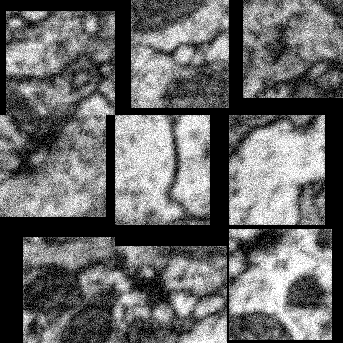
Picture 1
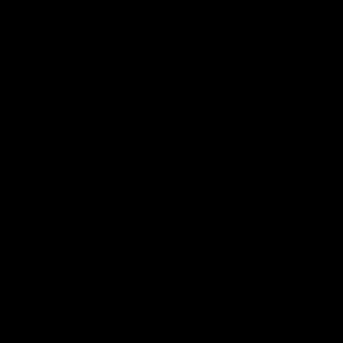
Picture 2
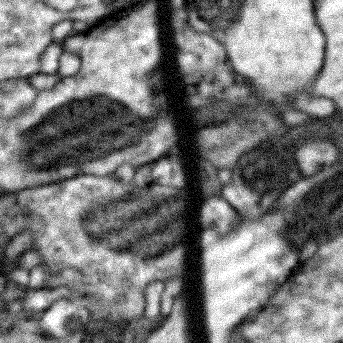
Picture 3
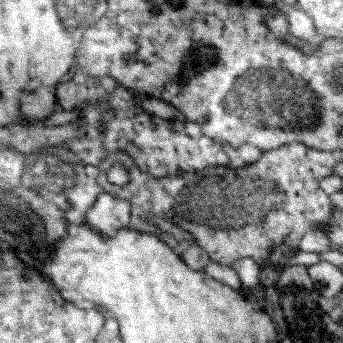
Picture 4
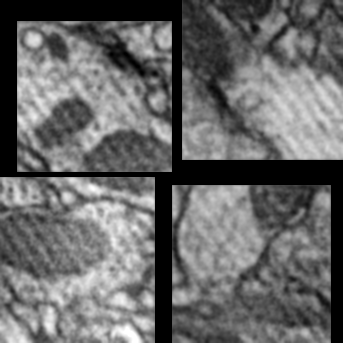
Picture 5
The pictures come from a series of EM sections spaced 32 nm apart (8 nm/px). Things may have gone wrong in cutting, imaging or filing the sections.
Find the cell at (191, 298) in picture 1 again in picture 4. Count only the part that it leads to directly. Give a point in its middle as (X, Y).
(249, 273)

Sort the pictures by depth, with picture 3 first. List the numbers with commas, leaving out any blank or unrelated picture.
3, 5, 4, 1

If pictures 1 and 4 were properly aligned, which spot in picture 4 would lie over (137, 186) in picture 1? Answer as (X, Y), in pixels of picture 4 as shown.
(25, 83)

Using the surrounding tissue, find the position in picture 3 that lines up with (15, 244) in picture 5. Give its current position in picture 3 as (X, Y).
(177, 225)

